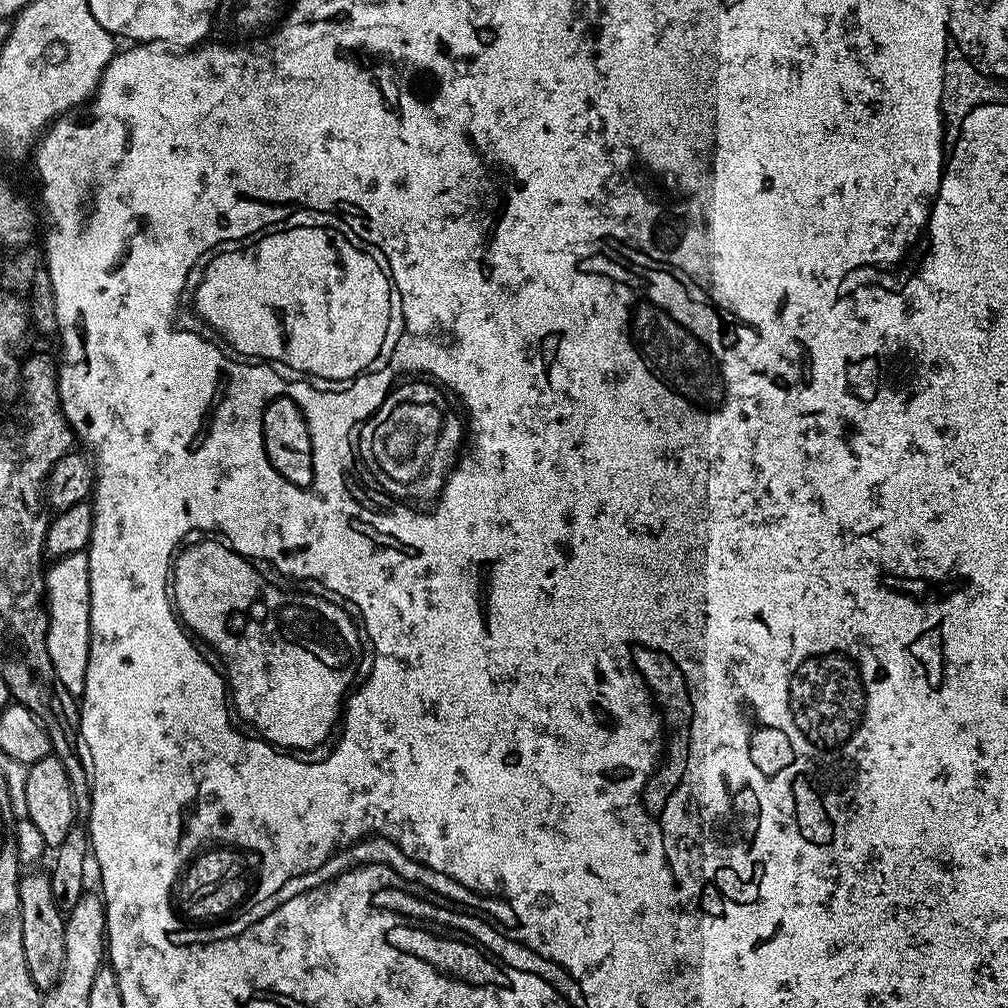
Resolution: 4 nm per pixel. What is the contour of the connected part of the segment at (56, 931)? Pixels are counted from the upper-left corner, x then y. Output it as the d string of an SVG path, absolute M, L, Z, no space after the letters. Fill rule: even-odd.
M28 870L21 875L18 886L18 902L22 918L22 951L26 954L26 970L41 993L49 992L62 974L62 962L66 962L64 945L65 913L55 905L51 878L47 871Z

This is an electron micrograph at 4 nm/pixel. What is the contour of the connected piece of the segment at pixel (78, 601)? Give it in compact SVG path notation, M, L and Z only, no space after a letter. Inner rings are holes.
M87 551L74 552L47 565L46 607L50 662L54 662L54 670L68 693L74 698L83 697L90 650L90 562Z

